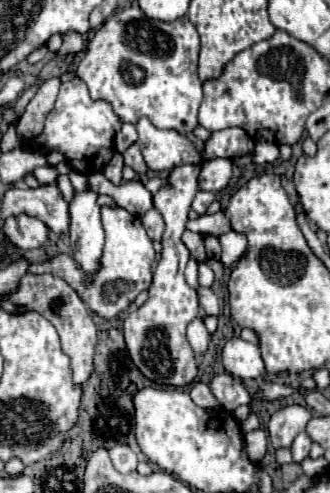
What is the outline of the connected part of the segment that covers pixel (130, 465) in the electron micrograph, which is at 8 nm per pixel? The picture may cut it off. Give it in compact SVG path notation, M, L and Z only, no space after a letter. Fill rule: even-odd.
M115 444L111 450L109 450L109 456L113 460L113 466L127 474L127 472L133 472L137 468L137 454L127 446L127 444Z

